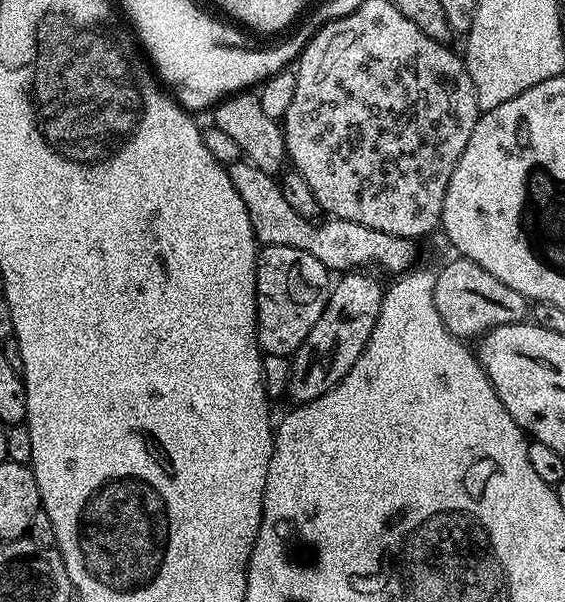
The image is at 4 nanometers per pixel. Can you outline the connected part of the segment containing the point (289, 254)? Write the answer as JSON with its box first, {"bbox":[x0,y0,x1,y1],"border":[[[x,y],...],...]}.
{"bbox":[256,245,332,357],"border":[[[284,245],[263,246],[258,256],[256,289],[258,290],[258,346],[266,355],[290,357],[300,350],[308,333],[312,333],[312,325],[320,321],[320,313],[324,313],[326,302],[330,300],[332,275],[324,265],[320,265],[320,261],[316,261],[316,257],[312,257],[312,253],[304,249],[292,249]]]}

